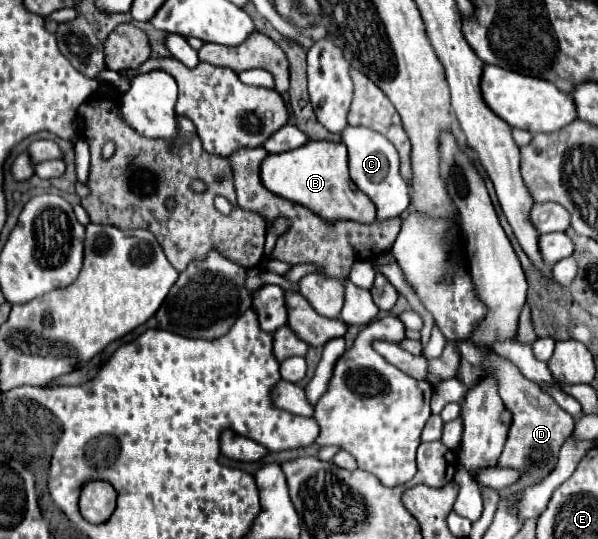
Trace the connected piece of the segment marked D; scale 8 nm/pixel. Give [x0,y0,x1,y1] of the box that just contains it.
[457,343,575,495]

